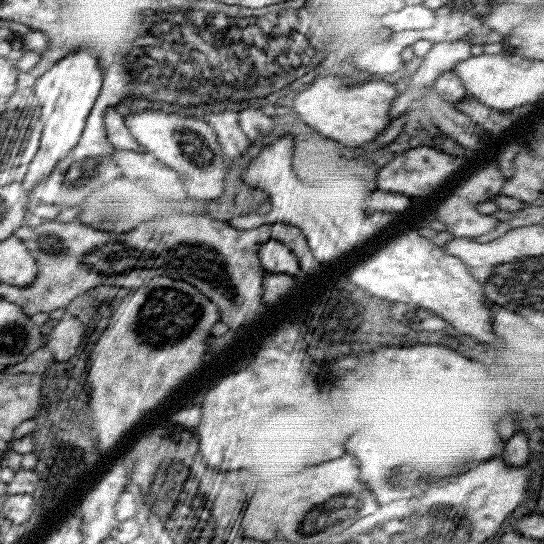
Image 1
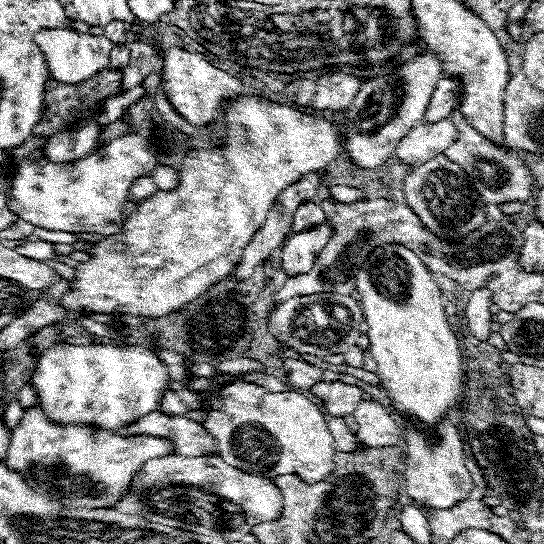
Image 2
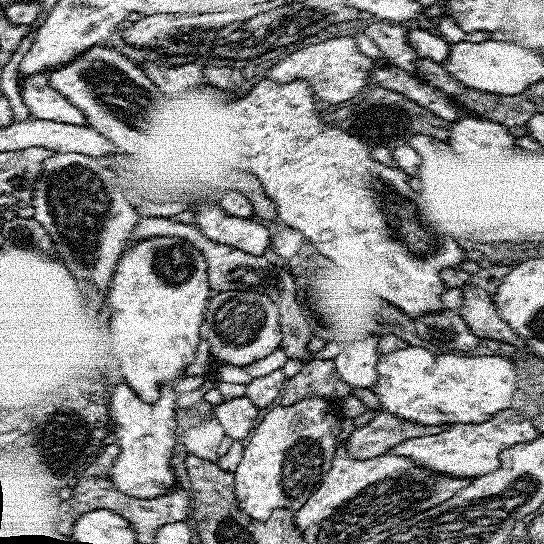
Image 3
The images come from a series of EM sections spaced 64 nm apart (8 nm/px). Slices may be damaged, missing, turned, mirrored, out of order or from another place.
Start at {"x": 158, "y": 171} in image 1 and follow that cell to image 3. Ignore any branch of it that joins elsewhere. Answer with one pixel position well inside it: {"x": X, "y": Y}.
{"x": 56, "y": 136}

